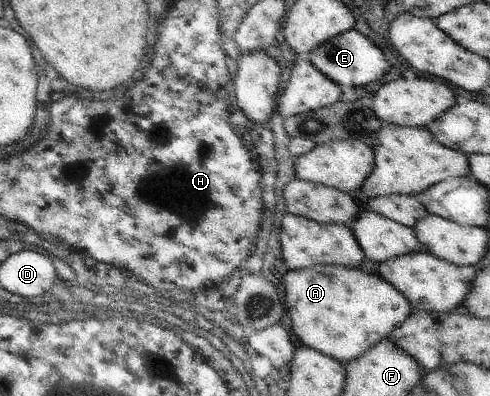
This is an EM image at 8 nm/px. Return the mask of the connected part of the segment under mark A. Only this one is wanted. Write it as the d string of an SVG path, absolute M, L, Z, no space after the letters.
M318 264L306 269L288 270L284 275L284 291L288 328L292 327L294 331L292 339L296 337L298 344L320 351L343 363L364 355L364 352L372 349L379 341L388 338L390 331L398 327L413 311L408 299L396 287L392 287L380 275L364 272L359 267Z

